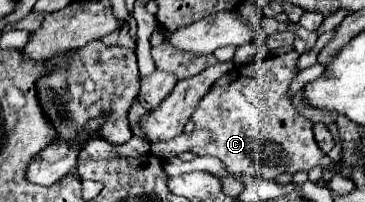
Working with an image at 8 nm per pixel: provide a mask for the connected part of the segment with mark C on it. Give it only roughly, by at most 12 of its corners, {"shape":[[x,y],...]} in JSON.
{"shape":[[290,51],[234,67],[156,143],[276,179],[328,167]]}

